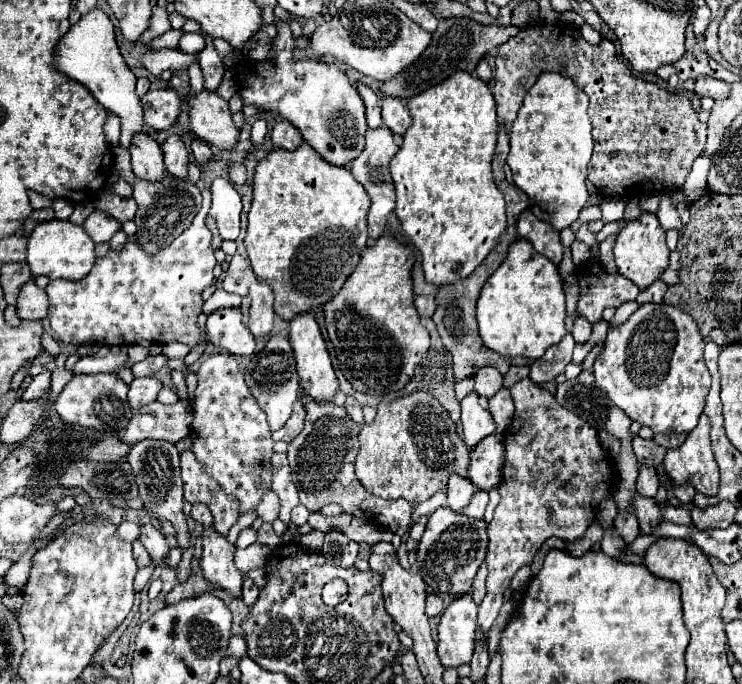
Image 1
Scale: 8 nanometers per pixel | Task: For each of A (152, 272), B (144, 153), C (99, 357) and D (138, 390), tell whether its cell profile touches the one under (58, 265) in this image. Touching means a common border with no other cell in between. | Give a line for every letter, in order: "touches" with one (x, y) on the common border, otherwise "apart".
A: touches (78, 279)
B: apart
C: apart
D: apart

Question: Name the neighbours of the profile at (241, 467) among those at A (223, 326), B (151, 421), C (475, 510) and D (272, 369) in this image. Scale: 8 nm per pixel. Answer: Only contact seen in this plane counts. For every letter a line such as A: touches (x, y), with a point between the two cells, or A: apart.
A: touches (227, 351)
B: touches (192, 420)
C: apart
D: touches (256, 401)

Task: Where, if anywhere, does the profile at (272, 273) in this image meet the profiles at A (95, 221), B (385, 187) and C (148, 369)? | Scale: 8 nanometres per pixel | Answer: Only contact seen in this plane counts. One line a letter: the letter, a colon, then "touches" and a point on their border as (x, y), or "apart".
A: apart
B: touches (367, 195)
C: apart

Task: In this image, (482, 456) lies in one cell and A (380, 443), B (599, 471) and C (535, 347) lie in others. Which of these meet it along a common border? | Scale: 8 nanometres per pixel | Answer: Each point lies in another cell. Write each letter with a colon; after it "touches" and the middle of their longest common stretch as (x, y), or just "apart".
A: touches (468, 463)
B: touches (503, 458)
C: apart

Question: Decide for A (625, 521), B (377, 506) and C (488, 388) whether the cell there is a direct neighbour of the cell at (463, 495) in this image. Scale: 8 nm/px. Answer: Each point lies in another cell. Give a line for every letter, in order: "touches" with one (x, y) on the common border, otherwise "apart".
A: apart
B: apart
C: apart

